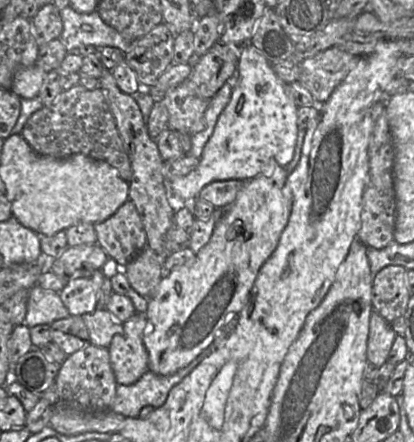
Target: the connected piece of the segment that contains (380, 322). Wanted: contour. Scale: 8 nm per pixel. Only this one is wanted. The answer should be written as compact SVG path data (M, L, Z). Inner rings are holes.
M372 311L369 321L367 361L377 368L387 362L395 337L396 334L388 323L378 313Z

